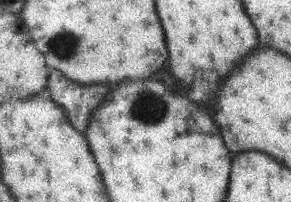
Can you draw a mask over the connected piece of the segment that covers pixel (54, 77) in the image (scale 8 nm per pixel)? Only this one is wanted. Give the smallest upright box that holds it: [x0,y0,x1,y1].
[47,70,109,132]

